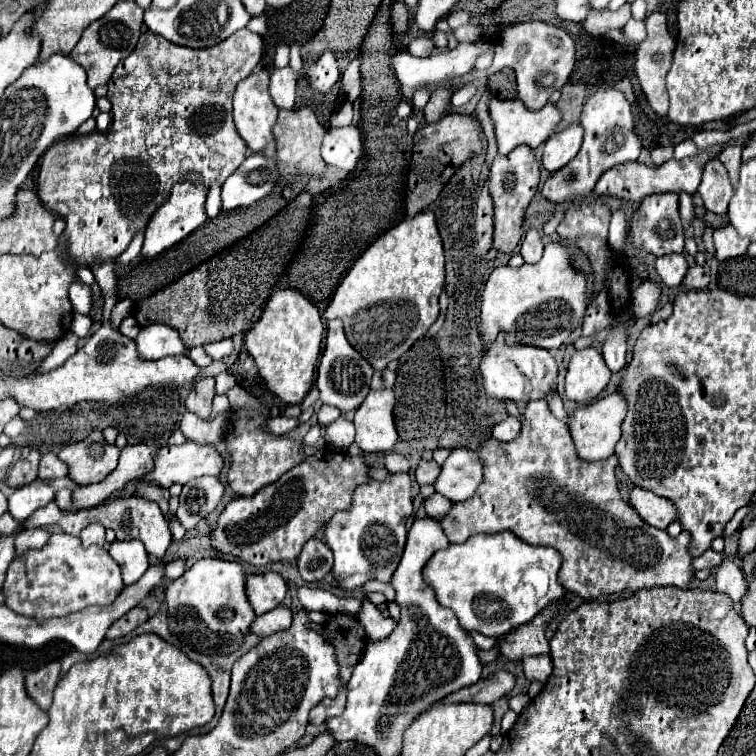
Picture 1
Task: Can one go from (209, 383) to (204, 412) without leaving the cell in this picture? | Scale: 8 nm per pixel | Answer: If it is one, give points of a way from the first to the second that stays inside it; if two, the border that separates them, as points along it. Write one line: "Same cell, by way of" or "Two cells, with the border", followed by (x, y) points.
Same cell, by way of (199, 398)

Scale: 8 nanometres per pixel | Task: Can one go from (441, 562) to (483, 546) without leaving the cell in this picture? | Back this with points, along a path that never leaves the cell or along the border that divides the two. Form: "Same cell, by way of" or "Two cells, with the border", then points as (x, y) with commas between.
Same cell, by way of (462, 551)

